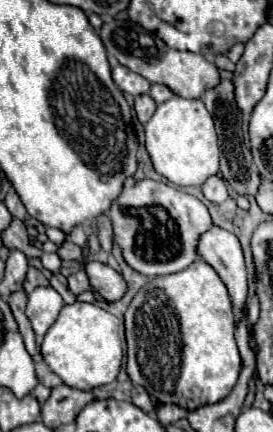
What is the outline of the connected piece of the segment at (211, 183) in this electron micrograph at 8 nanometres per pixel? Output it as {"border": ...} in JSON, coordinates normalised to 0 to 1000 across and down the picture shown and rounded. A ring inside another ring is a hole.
{"border":[[[766,407],[744,426],[744,449],[773,468],[824,468],[832,463],[832,431],[810,407]]]}

